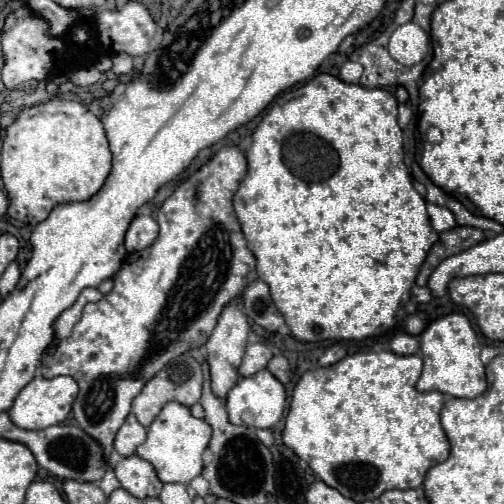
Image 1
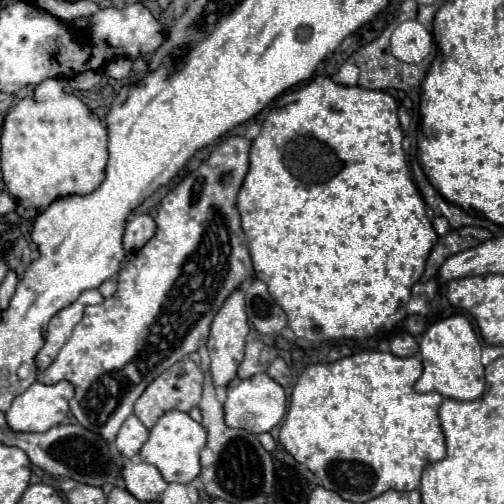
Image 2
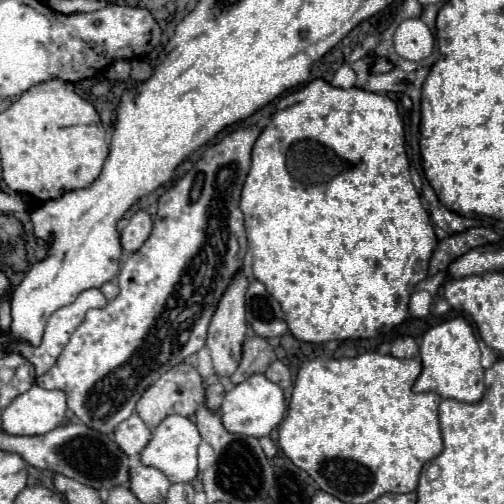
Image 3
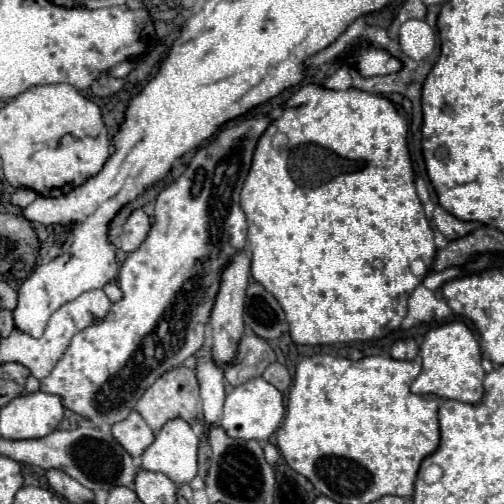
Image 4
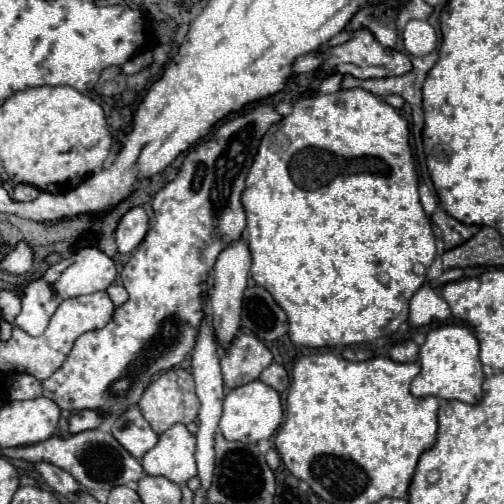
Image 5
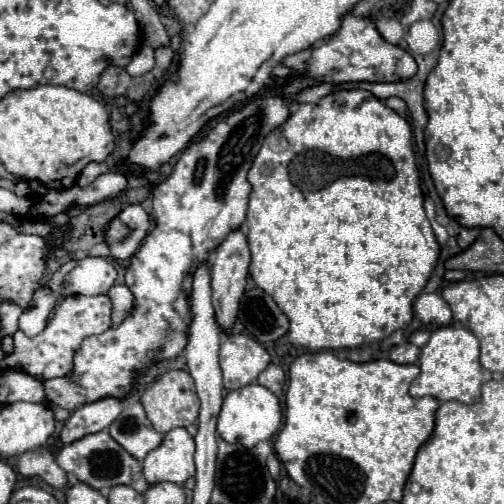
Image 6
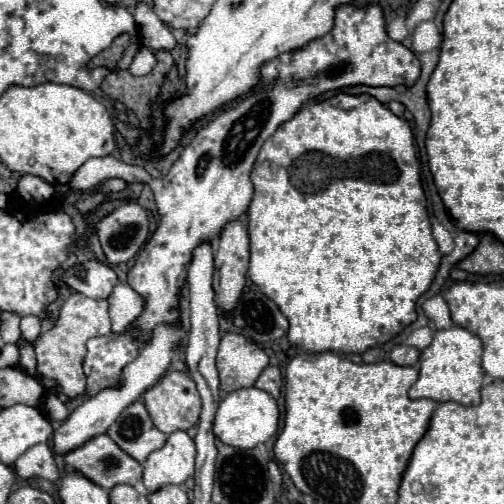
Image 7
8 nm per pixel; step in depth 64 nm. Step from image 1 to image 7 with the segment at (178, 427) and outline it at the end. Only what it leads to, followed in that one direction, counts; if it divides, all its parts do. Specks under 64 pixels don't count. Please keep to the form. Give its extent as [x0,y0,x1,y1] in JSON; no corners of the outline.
[144,432,196,492]

